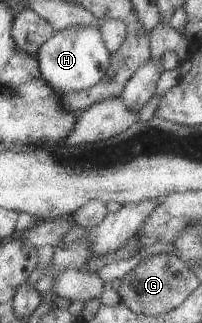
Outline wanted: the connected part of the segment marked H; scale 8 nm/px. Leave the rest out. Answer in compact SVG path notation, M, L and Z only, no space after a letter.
M96 25L68 27L64 31L56 32L54 37L46 41L46 44L38 51L36 59L38 59L44 81L61 96L98 85L111 65L111 53L102 39L100 26L96 27Z

